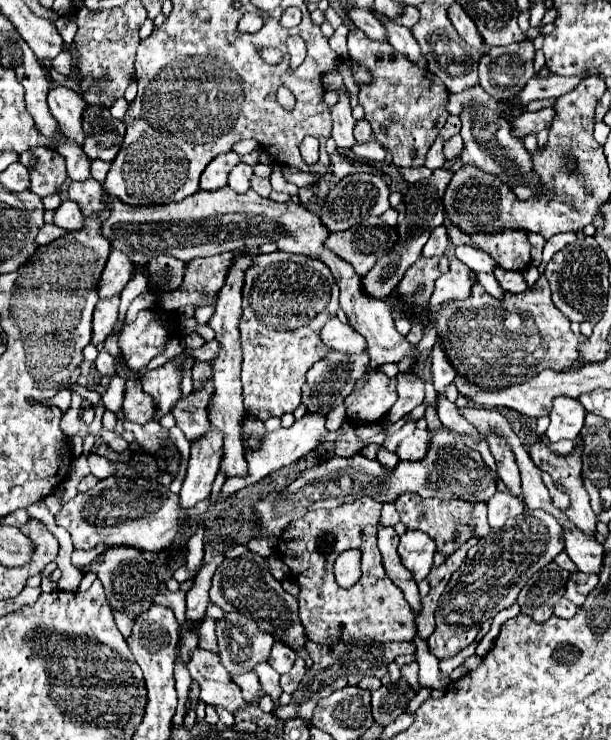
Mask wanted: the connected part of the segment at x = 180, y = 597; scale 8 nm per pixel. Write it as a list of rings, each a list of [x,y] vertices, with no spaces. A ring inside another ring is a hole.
[[[180,589],[180,591],[176,591],[176,593],[160,591],[160,593],[154,597],[154,601],[156,601],[158,605],[170,607],[170,609],[174,611],[174,615],[176,615],[178,623],[180,623],[180,625],[184,625],[184,621],[186,621],[186,615],[184,615],[184,611],[186,611],[186,593],[184,593],[182,589]]]

